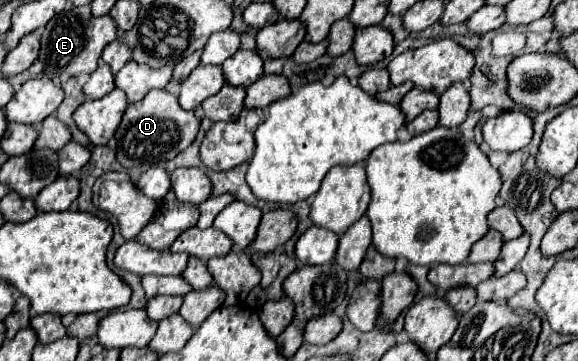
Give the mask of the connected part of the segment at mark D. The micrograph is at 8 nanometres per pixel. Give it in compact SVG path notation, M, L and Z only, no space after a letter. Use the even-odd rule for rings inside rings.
M152 89L146 97L134 105L128 105L118 129L116 129L116 159L124 169L132 167L156 167L182 153L196 137L200 119L194 111L184 111L178 105L178 97L164 89Z

